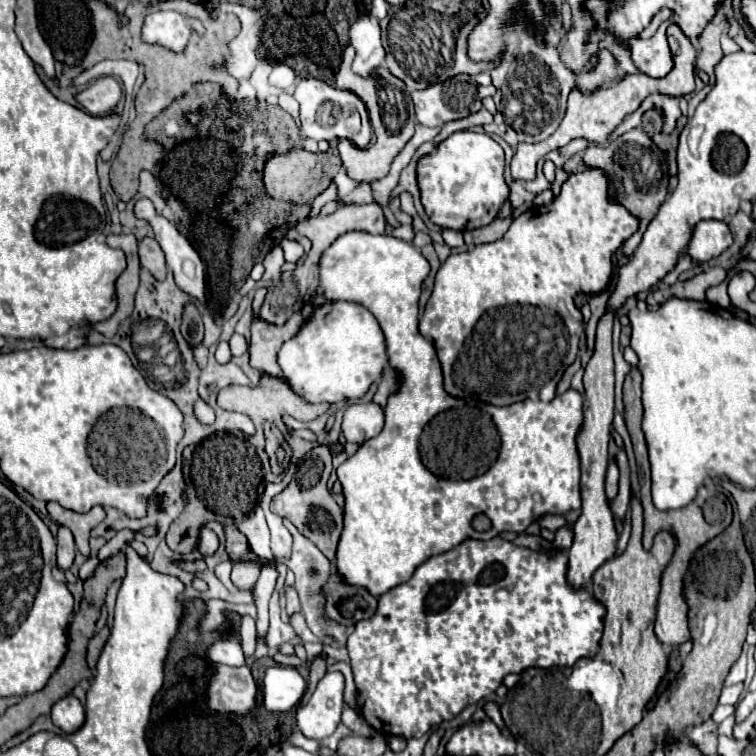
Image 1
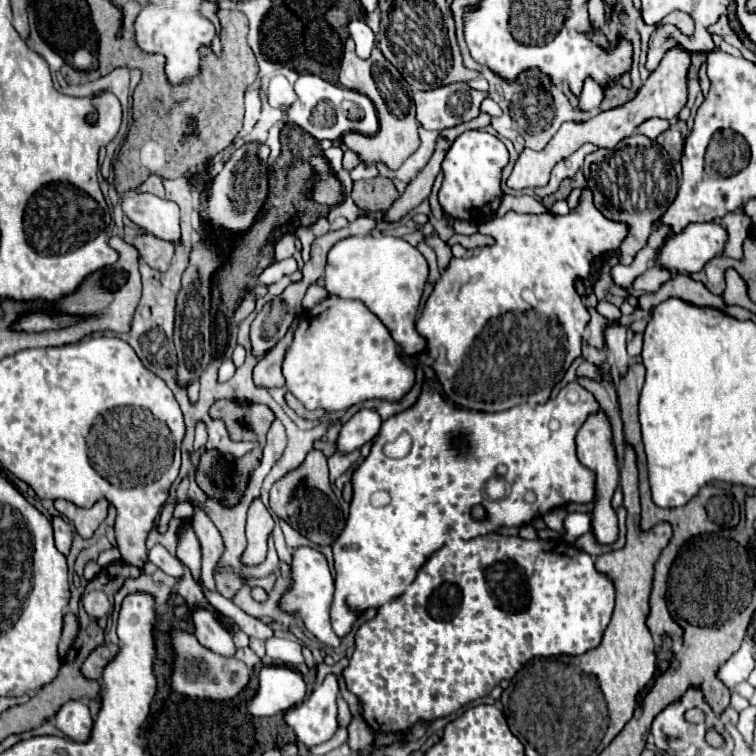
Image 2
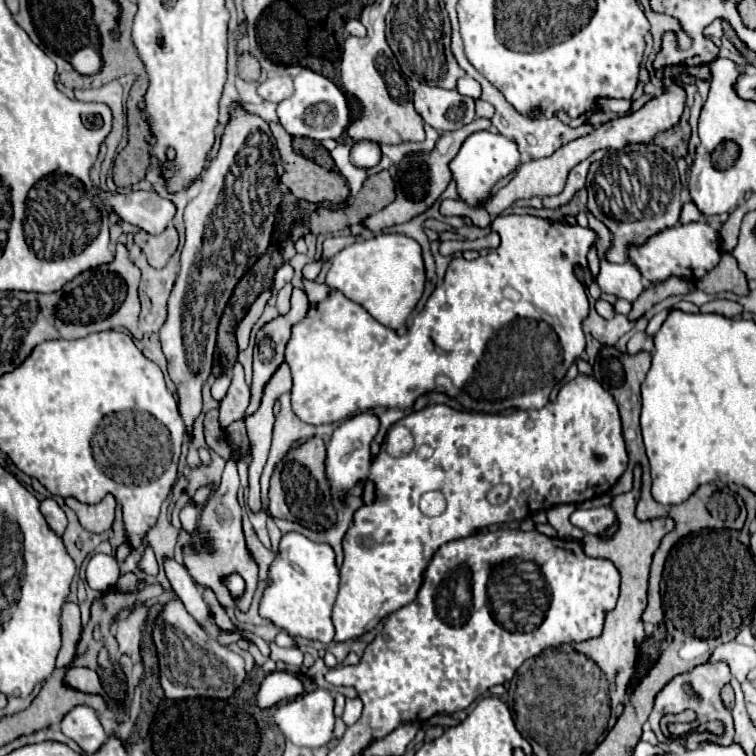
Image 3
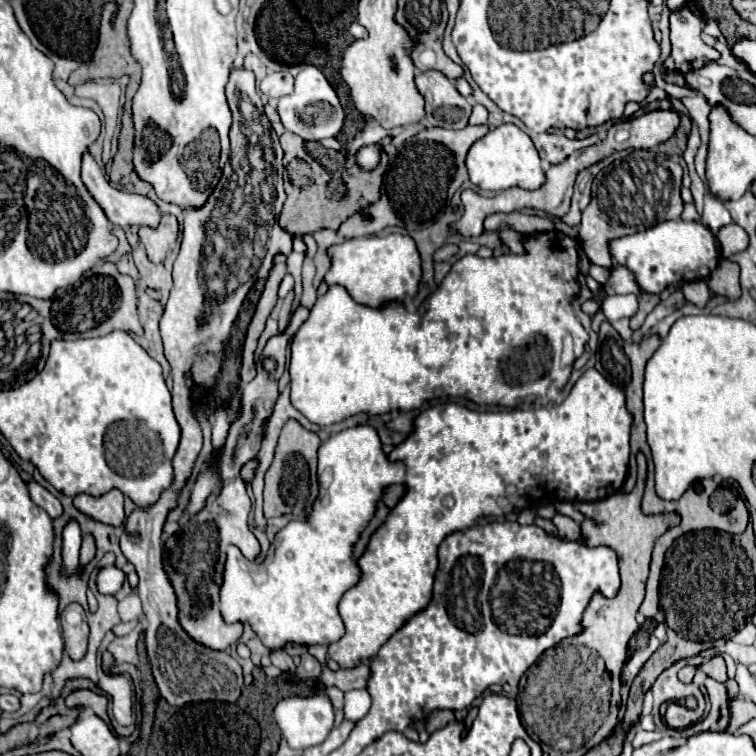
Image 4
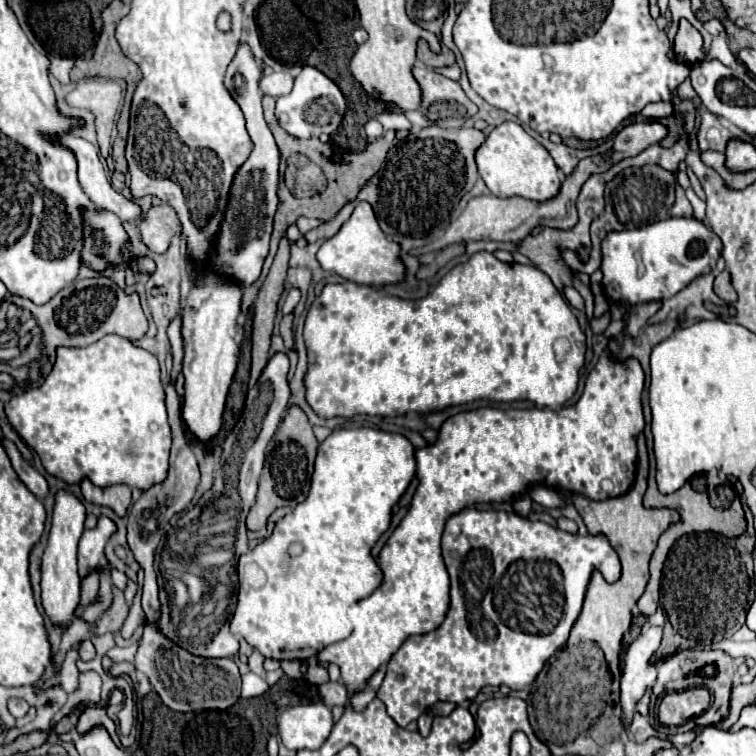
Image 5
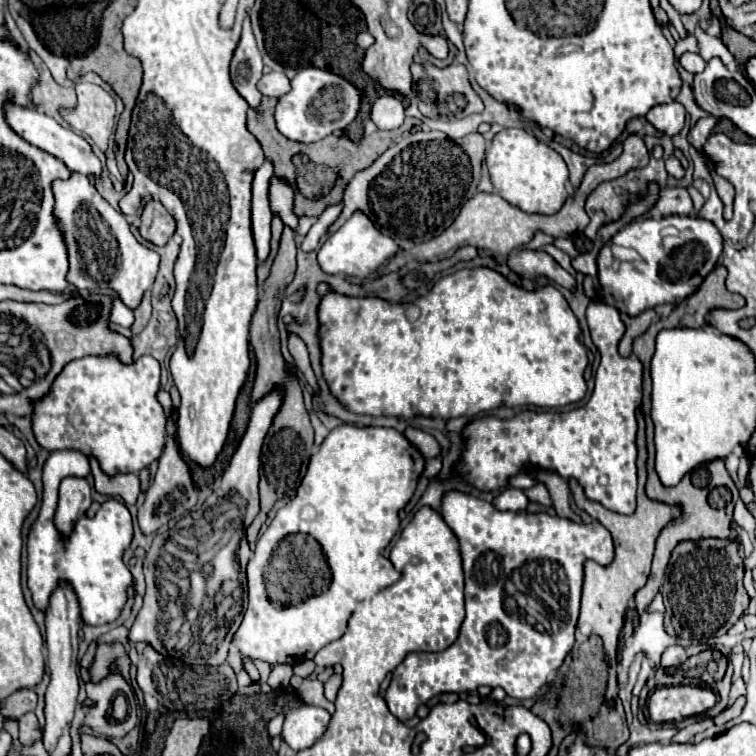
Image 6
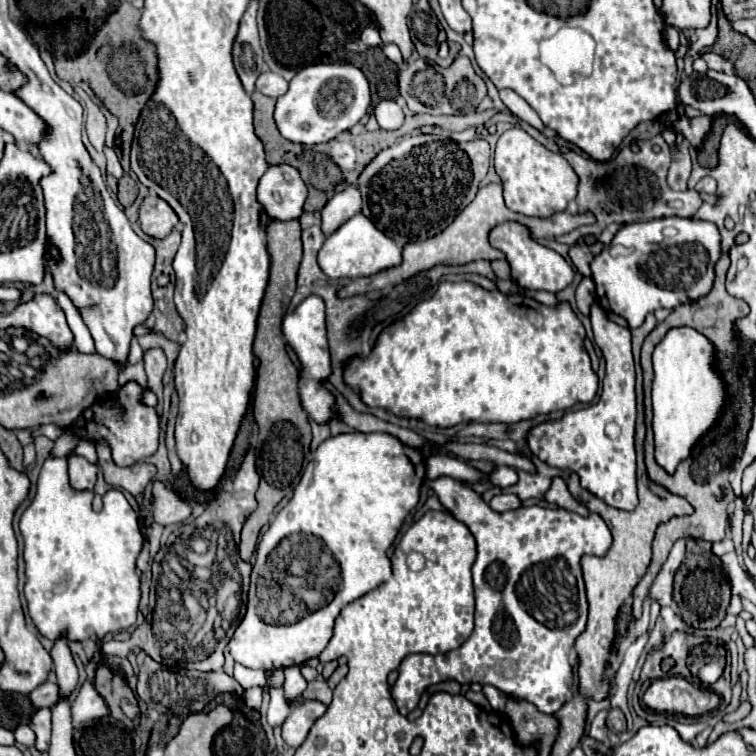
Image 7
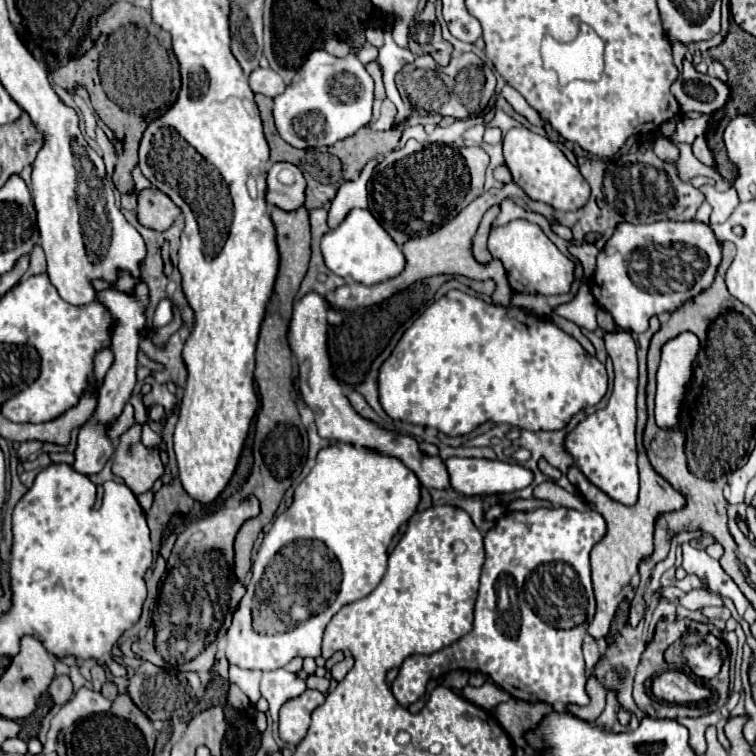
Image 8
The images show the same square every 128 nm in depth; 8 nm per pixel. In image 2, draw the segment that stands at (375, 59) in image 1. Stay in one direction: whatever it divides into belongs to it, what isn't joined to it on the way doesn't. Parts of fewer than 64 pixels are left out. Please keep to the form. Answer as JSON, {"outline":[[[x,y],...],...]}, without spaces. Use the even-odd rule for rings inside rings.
{"outline":[[[354,20],[348,24],[350,28],[350,38],[356,42],[356,54],[360,58],[368,58],[372,48],[376,46],[376,36],[374,32],[368,28],[368,24],[364,20]]]}

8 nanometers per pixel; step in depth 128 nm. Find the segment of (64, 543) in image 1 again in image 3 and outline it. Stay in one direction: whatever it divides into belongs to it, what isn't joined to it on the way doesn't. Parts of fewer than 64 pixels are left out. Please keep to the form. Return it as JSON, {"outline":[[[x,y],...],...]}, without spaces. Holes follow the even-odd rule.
{"outline":[[[52,498],[42,500],[40,510],[42,510],[42,514],[44,514],[48,526],[50,526],[58,536],[62,536],[64,530],[66,530],[66,514],[64,514],[64,510],[62,510]]]}

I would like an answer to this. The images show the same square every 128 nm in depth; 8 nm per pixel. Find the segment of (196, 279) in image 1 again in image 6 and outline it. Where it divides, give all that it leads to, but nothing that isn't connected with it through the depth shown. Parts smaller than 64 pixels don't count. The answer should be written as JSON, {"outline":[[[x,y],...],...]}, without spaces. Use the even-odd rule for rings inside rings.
{"outline":[[[10,102],[6,104],[6,120],[8,120],[10,128],[12,128],[16,134],[20,134],[24,140],[28,140],[30,144],[38,146],[40,150],[44,150],[44,152],[48,152],[48,154],[60,158],[70,170],[80,172],[80,174],[84,174],[84,176],[88,176],[88,178],[92,178],[92,180],[100,178],[100,174],[102,174],[102,164],[100,164],[98,156],[92,152],[92,146],[90,146],[80,134],[76,134],[76,132],[72,132],[72,130],[60,126],[54,118],[50,118],[50,116],[46,116],[46,114],[40,114],[40,112],[34,110],[34,108],[22,108],[22,106],[10,104]]]}

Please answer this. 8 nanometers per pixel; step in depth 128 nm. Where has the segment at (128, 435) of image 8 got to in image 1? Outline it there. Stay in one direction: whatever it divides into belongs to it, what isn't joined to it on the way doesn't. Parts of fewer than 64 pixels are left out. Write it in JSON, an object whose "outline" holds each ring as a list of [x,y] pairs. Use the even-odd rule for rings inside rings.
{"outline":[[[48,502],[46,504],[48,508],[48,514],[50,518],[58,524],[58,526],[66,526],[70,528],[70,532],[74,534],[74,540],[76,540],[76,548],[80,554],[84,556],[90,556],[90,548],[88,548],[88,538],[90,538],[90,530],[100,524],[104,520],[104,510],[102,506],[94,506],[90,512],[86,514],[78,514],[78,512],[72,512],[72,510],[66,510],[62,508],[60,504],[56,502]]]}

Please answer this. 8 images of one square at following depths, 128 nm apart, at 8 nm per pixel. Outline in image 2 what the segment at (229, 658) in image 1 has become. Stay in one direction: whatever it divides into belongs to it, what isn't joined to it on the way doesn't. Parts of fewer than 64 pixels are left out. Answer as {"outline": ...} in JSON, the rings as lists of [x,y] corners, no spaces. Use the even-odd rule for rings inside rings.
{"outline":[[[194,610],[192,622],[196,628],[196,638],[200,644],[220,656],[234,656],[236,646],[232,642],[232,636],[228,630],[222,628],[222,624],[208,612],[208,610]]]}

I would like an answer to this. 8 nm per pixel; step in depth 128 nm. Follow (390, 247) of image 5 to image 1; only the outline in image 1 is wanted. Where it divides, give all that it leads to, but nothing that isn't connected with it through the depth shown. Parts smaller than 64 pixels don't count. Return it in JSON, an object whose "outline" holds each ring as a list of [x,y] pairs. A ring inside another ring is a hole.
{"outline":[[[346,232],[324,250],[320,258],[320,284],[324,296],[330,302],[344,300],[360,304],[374,314],[384,332],[388,366],[400,374],[400,384],[388,396],[384,408],[386,426],[378,436],[362,442],[360,448],[336,470],[344,494],[344,530],[334,564],[348,584],[362,586],[374,596],[406,582],[424,560],[448,552],[468,538],[490,540],[500,532],[520,534],[530,526],[530,522],[536,522],[544,514],[566,514],[580,508],[580,458],[576,452],[576,432],[580,432],[582,424],[582,396],[572,388],[556,396],[552,402],[524,400],[510,406],[486,404],[484,410],[492,414],[502,440],[500,454],[488,470],[478,470],[476,458],[462,462],[456,460],[454,478],[438,478],[422,466],[418,458],[418,438],[422,428],[432,420],[432,416],[458,404],[458,398],[450,396],[442,386],[442,370],[434,344],[418,332],[418,298],[428,272],[430,264],[420,250],[392,234]],[[476,514],[486,514],[492,522],[492,530],[476,532],[472,528],[472,518]]]}

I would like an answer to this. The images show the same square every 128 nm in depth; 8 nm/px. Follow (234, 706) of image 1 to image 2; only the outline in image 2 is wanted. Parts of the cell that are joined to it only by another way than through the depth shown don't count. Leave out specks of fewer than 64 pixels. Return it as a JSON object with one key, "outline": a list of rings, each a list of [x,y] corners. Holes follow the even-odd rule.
{"outline":[[[182,630],[172,632],[172,646],[176,652],[174,672],[172,672],[172,690],[186,694],[190,698],[204,698],[204,700],[232,700],[236,698],[250,682],[250,672],[244,662],[238,658],[224,658],[208,648],[200,646],[196,636],[186,634]]]}

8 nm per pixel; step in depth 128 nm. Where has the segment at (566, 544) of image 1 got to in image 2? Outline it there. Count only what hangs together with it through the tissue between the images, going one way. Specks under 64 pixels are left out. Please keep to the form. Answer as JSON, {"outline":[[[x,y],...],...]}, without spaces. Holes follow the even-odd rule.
{"outline":[[[572,512],[566,516],[564,520],[564,534],[562,540],[568,544],[574,544],[574,540],[582,534],[586,534],[590,530],[590,518],[588,516],[580,516],[580,512]]]}

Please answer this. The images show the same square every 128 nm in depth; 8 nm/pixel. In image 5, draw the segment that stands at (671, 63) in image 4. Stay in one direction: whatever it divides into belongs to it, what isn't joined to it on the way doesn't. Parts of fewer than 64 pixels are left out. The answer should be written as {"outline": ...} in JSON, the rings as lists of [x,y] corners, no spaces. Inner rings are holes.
{"outline":[[[682,18],[678,24],[678,34],[674,38],[674,56],[678,62],[688,66],[700,64],[706,58],[702,36],[686,18]]]}

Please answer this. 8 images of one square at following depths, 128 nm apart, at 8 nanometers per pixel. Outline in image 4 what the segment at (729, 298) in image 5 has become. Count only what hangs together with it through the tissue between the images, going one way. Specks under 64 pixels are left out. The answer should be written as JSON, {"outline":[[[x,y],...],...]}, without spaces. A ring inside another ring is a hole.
{"outline":[[[720,260],[716,268],[718,296],[728,296],[732,300],[740,298],[740,266],[732,260]]]}

